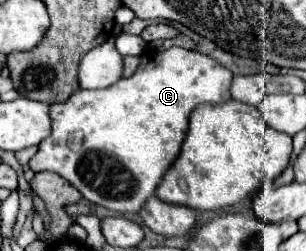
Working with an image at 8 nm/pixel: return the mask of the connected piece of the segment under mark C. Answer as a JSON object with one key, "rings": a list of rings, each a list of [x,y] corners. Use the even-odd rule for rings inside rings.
{"rings":[[[182,47],[146,51],[140,55],[140,65],[132,77],[120,79],[106,89],[74,91],[68,101],[50,107],[52,133],[40,143],[38,153],[30,159],[30,169],[34,173],[54,171],[62,175],[94,205],[108,207],[116,213],[138,213],[146,199],[156,191],[170,163],[178,157],[192,109],[200,103],[228,101],[230,83],[232,71],[198,51],[188,51]]]}

